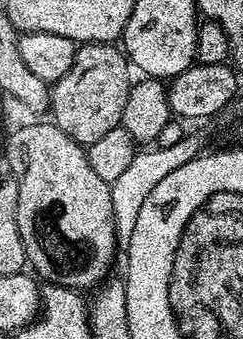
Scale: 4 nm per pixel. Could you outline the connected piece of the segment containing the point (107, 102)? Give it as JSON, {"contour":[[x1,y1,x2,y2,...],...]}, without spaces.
{"contour":[[78,45,71,72,67,72,63,80,52,83,52,121,81,147,88,148,95,144,95,140,101,139,106,132,111,132,111,128,121,124,123,107,127,104,131,85,129,70,131,66,126,55,116,45]]}

